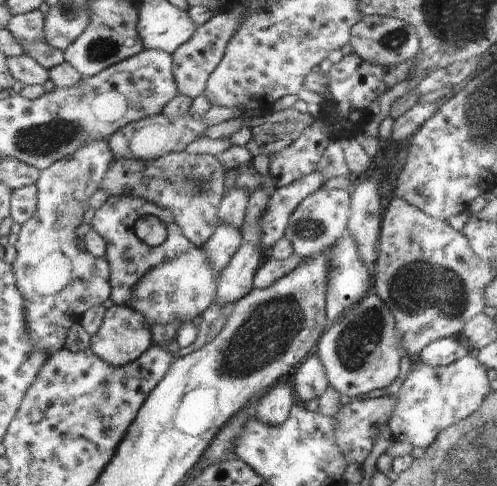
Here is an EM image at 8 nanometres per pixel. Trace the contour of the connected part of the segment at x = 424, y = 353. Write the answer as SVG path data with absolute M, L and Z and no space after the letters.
M457 336L436 339L428 346L425 346L418 354L418 357L428 366L443 367L471 353L463 345L462 338Z

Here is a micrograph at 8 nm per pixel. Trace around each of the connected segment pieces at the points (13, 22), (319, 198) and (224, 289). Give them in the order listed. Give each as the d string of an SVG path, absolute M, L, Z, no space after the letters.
M38 9L19 15L12 15L5 26L13 37L20 40L24 53L31 56L40 66L50 70L65 61L64 52L50 46L44 40L45 15Z
M322 186L316 192L304 197L304 200L292 211L285 230L285 237L291 242L293 252L308 260L330 249L347 233L350 205L350 190L329 189Z
M263 184L257 189L257 192L249 196L249 201L246 209L246 218L244 219L243 228L241 231L241 245L232 256L226 268L217 276L217 287L212 304L214 305L233 305L237 300L246 296L253 289L253 278L255 277L258 267L261 265L266 255L262 254L259 247L261 243L261 234L259 231L259 218L267 207L269 196L263 190Z

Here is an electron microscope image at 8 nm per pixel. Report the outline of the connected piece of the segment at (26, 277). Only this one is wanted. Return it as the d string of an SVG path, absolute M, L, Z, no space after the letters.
M92 141L81 145L72 156L61 158L41 170L35 184L36 212L23 225L15 228L18 233L18 240L14 245L17 255L11 264L15 287L24 297L25 323L32 346L36 352L44 353L46 358L64 346L68 330L74 323L80 321L80 316L89 308L102 305L110 296L108 261L105 258L94 258L88 251L78 249L79 238L76 235L76 228L80 226L82 216L89 208L90 197L101 188L113 159L106 141Z

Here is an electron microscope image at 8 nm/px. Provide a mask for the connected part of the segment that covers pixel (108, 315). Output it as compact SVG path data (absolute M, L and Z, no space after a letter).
M113 305L105 310L102 324L91 336L91 351L112 366L134 362L153 345L151 325L140 312L126 305Z

